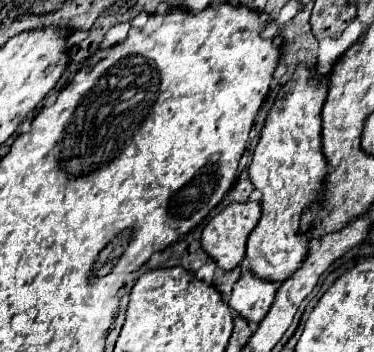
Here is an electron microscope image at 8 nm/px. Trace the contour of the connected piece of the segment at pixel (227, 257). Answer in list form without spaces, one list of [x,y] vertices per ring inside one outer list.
[[[243,202],[243,204],[229,204],[225,210],[221,210],[217,216],[213,216],[203,234],[201,234],[201,246],[203,250],[215,260],[215,264],[223,270],[233,270],[241,264],[245,258],[245,244],[251,230],[257,226],[261,218],[261,204],[259,202]]]

